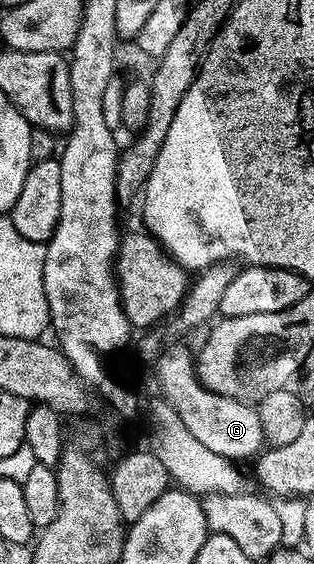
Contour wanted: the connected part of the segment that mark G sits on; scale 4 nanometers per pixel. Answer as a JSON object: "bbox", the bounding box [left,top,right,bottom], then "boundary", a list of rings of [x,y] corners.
{"bbox":[156,345,265,463],"boundary":[[[174,345],[169,349],[170,346],[156,361],[156,366],[158,365],[158,385],[162,388],[160,393],[175,409],[177,415],[180,415],[181,422],[184,423],[185,427],[188,427],[188,431],[192,433],[193,438],[197,442],[204,443],[205,447],[218,455],[229,457],[233,462],[242,463],[245,457],[250,457],[249,459],[257,458],[258,454],[263,452],[265,442],[257,408],[252,405],[245,405],[243,401],[237,401],[235,397],[220,395],[203,385],[198,378],[195,354],[193,352],[189,353],[182,345]]]}

